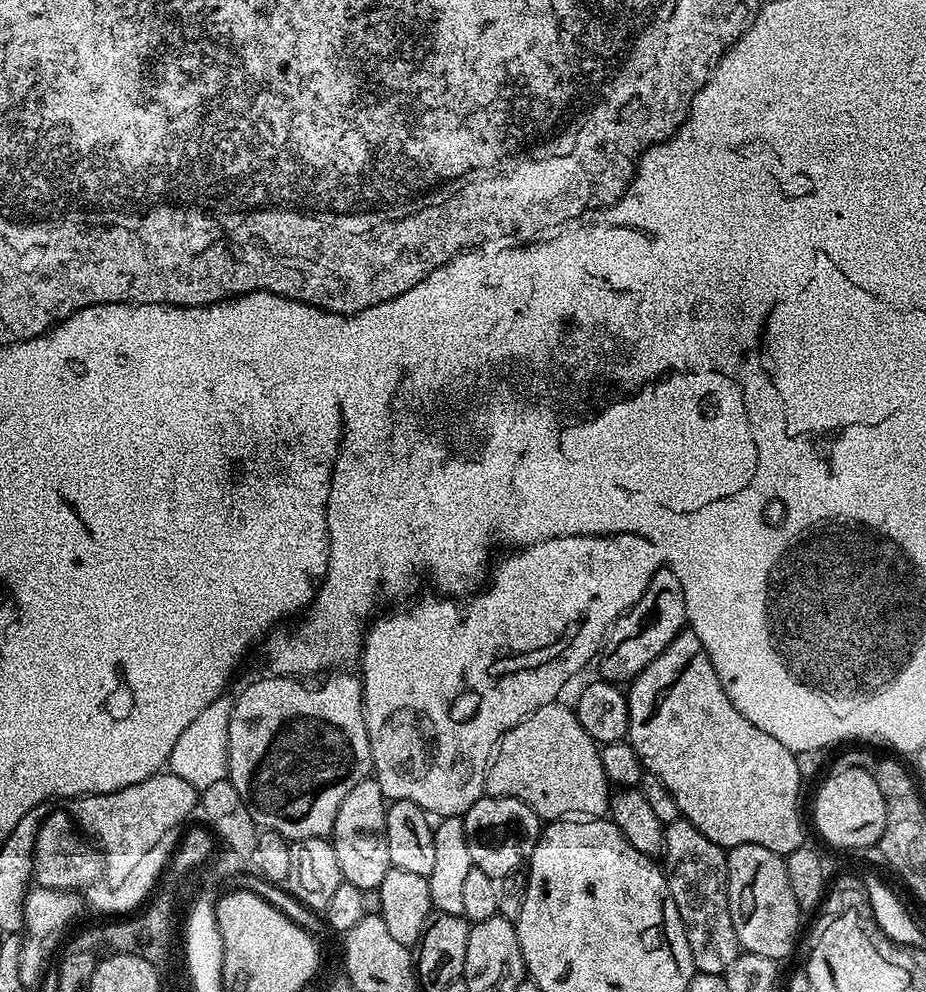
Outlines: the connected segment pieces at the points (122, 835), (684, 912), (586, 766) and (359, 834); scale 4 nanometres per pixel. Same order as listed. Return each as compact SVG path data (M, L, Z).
M161 770L155 776L122 790L95 792L93 796L78 796L77 799L80 804L76 804L75 810L85 826L83 835L88 838L101 837L103 855L110 850L118 850L118 864L126 862L126 868L118 870L128 870L134 860L143 856L149 844L156 843L165 828L171 827L181 816L191 817L198 808L197 788L190 786L190 782L182 782L182 778L167 770Z
M681 818L664 825L662 867L664 877L670 886L670 894L674 898L674 906L678 906L678 914L682 918L682 926L686 930L686 938L690 942L690 954L697 973L705 972L723 976L734 962L734 958L738 958L742 953L738 934L734 934L734 918L730 918L728 857L725 849L710 842L710 838L706 838L706 834L698 831L689 820Z
M560 703L534 710L505 733L489 763L484 791L490 796L513 796L526 802L544 822L573 814L603 817L610 808L610 785L602 770L601 745L582 730L575 711Z
M375 778L358 782L342 806L338 806L338 818L334 818L331 841L334 854L338 854L338 866L344 875L345 884L353 884L365 890L379 889L382 878L392 868L390 846L386 846L386 814L388 804L382 786Z

